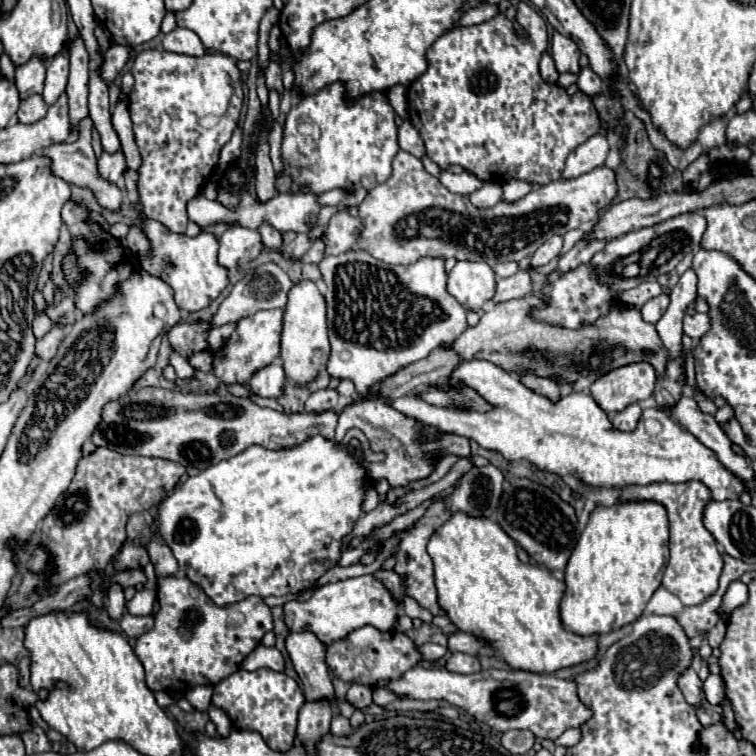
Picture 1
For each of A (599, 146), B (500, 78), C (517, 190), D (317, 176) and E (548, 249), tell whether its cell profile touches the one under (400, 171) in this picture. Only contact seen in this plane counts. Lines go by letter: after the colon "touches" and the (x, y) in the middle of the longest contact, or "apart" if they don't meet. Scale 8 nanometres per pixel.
A: touches (582, 174)
B: touches (549, 182)
C: touches (520, 198)
D: touches (391, 173)
E: touches (544, 242)

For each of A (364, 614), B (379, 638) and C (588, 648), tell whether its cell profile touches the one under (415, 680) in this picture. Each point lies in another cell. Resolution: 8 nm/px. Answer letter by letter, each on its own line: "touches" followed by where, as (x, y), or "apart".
A: apart
B: touches (401, 675)
C: touches (532, 671)

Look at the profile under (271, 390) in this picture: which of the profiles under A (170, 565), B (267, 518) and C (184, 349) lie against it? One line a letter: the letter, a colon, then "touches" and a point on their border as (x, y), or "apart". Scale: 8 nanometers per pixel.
A: apart
B: apart
C: apart

